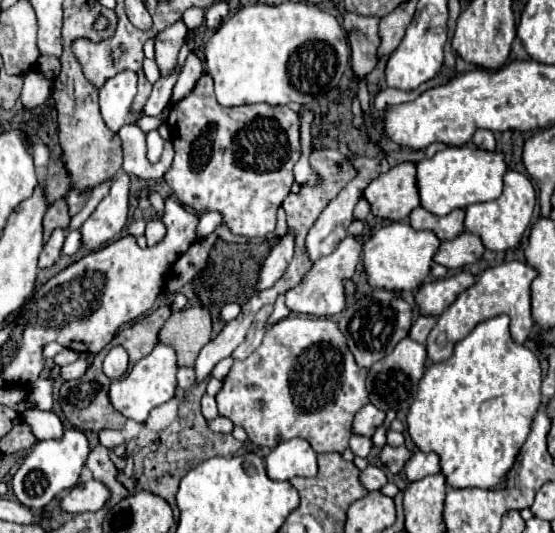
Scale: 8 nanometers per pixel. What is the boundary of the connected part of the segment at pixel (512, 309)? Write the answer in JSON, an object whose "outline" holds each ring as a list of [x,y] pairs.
{"outline":[[[509,261],[495,267],[487,267],[471,285],[465,289],[455,303],[443,311],[437,319],[437,325],[433,327],[431,335],[433,339],[427,339],[427,353],[429,361],[441,361],[447,359],[453,353],[453,345],[463,339],[477,323],[491,319],[495,315],[509,315],[511,317],[511,335],[517,343],[523,343],[529,337],[529,331],[533,329],[533,317],[531,317],[531,283],[537,277],[537,269],[529,263],[521,261]]]}

